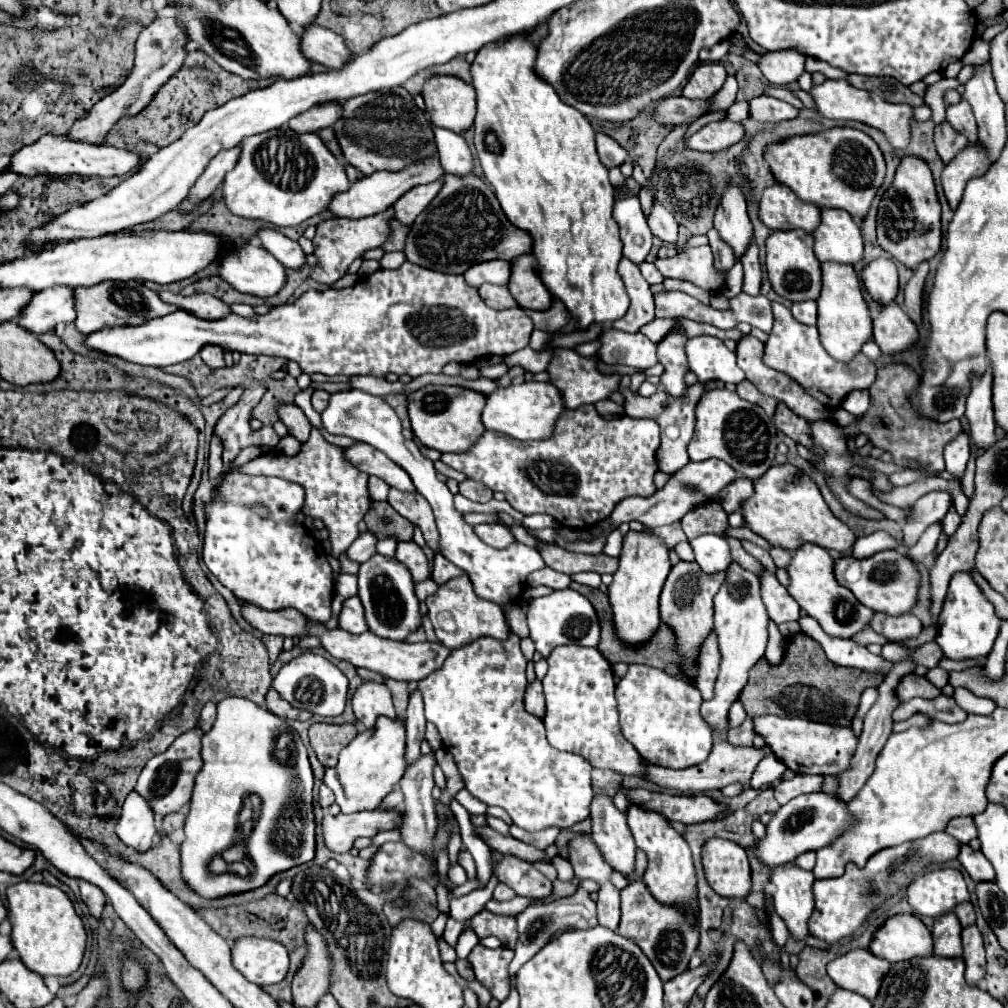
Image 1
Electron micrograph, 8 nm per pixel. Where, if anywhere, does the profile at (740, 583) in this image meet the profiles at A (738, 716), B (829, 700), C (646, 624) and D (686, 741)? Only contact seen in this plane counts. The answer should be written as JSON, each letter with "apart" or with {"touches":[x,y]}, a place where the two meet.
{"A":{"touches":[728,712]},"B":{"touches":[748,678]},"C":"apart","D":{"touches":[703,718]}}

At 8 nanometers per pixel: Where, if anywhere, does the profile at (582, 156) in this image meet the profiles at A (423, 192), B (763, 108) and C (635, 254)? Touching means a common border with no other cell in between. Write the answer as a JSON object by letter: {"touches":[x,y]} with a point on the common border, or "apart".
{"A":"apart","B":"apart","C":{"touches":[618,228]}}

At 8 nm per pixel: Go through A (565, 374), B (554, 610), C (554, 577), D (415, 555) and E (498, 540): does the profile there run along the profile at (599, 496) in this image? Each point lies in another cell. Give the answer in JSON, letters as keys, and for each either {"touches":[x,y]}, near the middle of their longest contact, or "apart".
{"A":{"touches":[579,406]},"B":"apart","C":"apart","D":"apart","E":"apart"}

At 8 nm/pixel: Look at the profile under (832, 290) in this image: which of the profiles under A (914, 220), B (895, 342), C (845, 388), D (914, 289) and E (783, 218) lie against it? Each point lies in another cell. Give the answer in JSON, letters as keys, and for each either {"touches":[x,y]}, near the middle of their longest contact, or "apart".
{"A":"apart","B":{"touches":[872,327]},"C":{"touches":[829,353]},"D":"apart","E":"apart"}

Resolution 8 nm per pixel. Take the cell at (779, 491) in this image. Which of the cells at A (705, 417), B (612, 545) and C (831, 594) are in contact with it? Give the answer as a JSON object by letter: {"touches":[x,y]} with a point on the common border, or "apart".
{"A":{"touches":[765,472]},"B":"apart","C":{"touches":[811,543]}}

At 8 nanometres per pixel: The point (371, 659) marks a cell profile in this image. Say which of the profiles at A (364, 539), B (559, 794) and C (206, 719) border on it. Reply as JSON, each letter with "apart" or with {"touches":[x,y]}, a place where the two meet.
{"A":"apart","B":{"touches":[436,669]},"C":"apart"}

